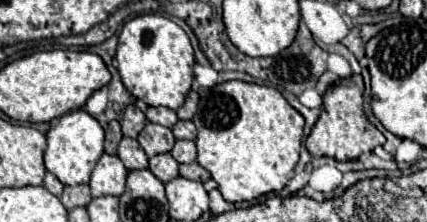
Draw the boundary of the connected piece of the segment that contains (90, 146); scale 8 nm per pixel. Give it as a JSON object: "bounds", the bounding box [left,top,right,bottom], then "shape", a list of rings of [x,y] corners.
{"bounds":[44,109,104,185],"shape":[[[76,109],[76,111],[62,115],[56,121],[56,125],[50,127],[46,137],[48,137],[48,147],[44,153],[46,169],[52,175],[56,175],[64,185],[88,183],[94,165],[98,163],[100,155],[104,153],[104,129],[100,127],[100,123],[86,111]]]}

